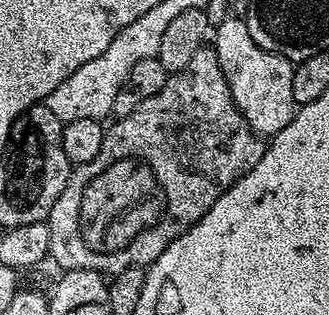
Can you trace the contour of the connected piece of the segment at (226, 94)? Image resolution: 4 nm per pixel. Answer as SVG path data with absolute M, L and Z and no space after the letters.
M204 45L197 49L197 53L190 58L189 65L186 65L185 69L181 69L175 74L168 74L165 89L161 89L161 93L153 93L153 97L149 97L149 101L145 101L142 107L133 113L116 118L114 121L116 123L112 127L108 126L103 132L101 153L97 153L97 157L93 157L93 161L78 164L72 170L61 197L57 197L53 209L45 220L49 225L50 258L52 260L63 259L63 269L69 271L89 269L90 271L98 271L107 277L114 277L130 267L146 268L148 265L154 264L156 259L162 259L163 254L170 251L172 243L179 240L194 223L199 223L201 217L205 217L205 213L209 213L211 206L242 175L248 175L255 168L257 161L261 161L265 150L264 140L248 125L243 114L237 109L229 91L229 81L225 81L221 61L217 59L215 48L211 45Z

